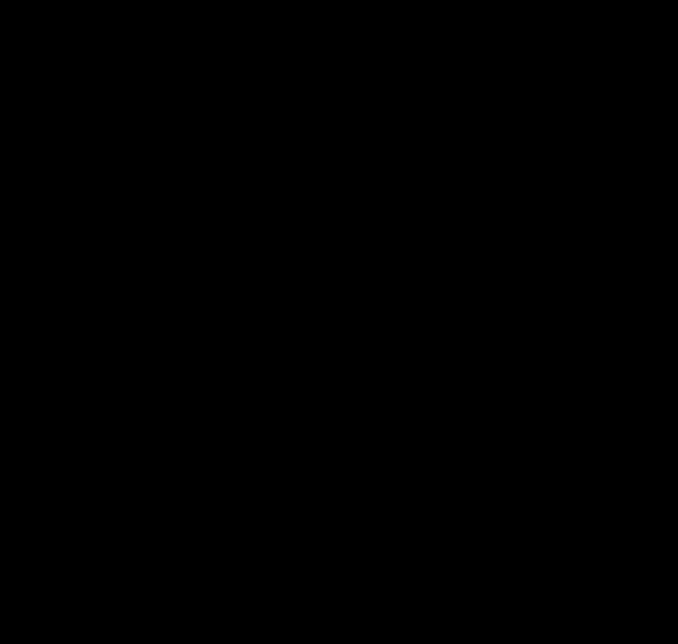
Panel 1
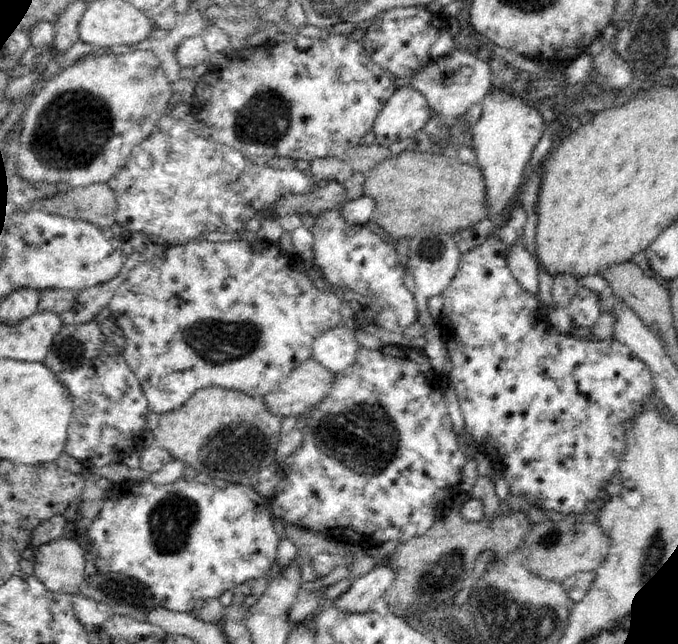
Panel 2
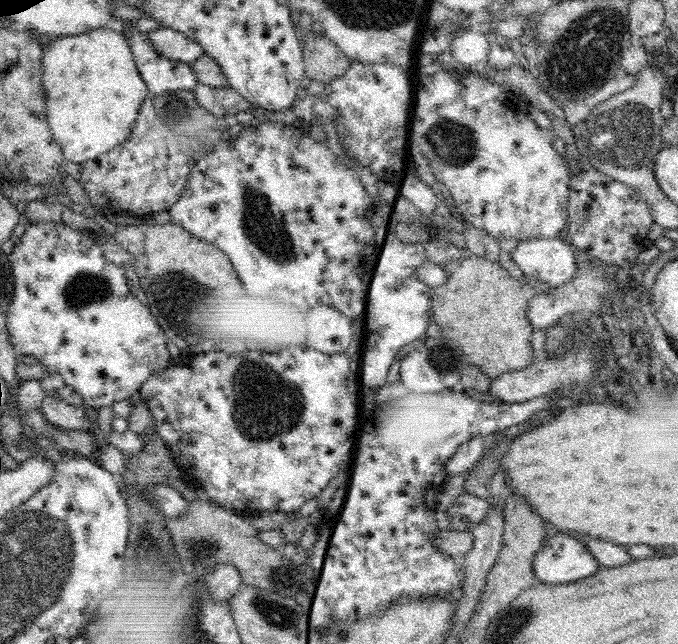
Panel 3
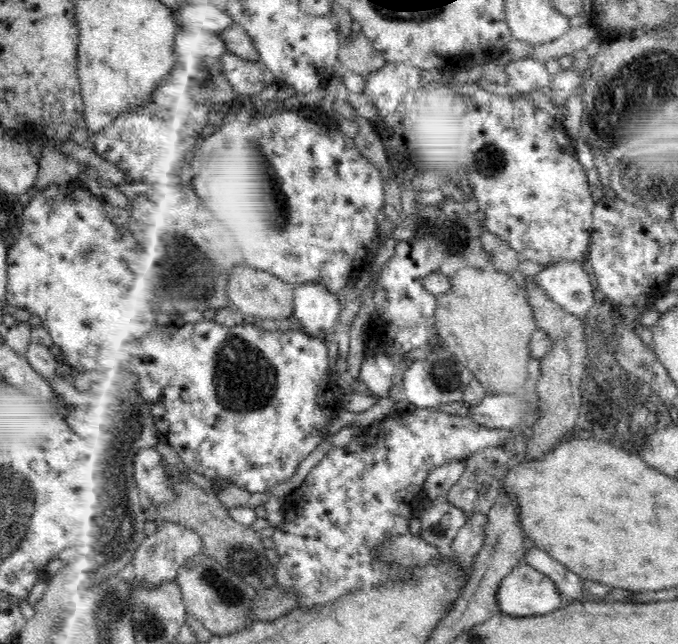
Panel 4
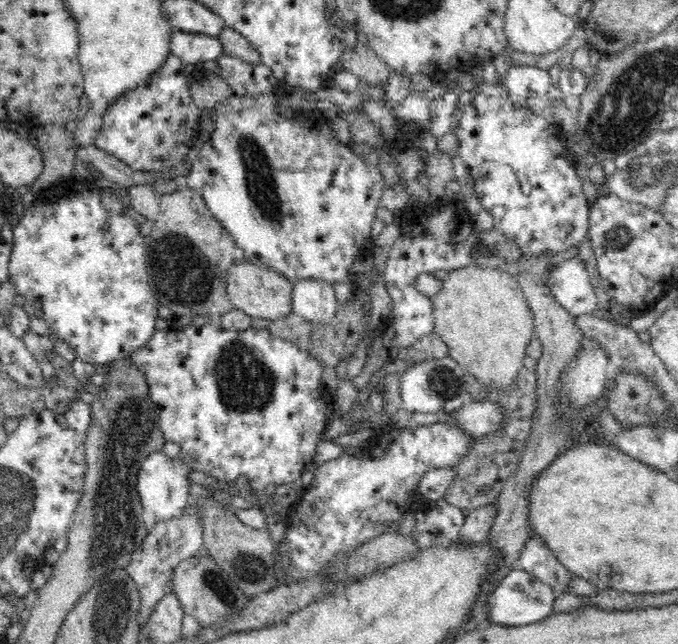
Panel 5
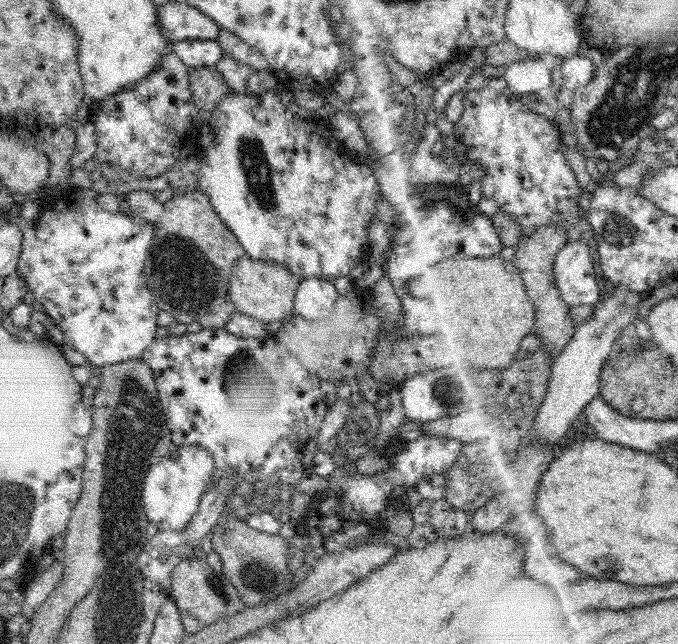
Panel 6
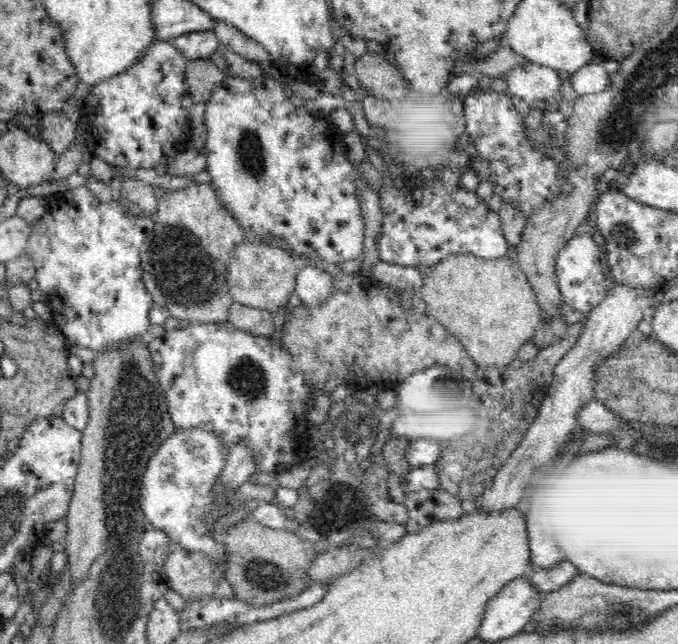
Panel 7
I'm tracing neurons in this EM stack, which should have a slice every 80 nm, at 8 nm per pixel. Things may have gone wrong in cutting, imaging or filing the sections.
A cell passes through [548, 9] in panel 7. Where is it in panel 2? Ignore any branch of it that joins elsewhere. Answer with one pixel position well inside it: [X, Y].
[116, 23]

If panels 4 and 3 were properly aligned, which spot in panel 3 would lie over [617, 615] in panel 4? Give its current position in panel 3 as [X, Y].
[651, 571]

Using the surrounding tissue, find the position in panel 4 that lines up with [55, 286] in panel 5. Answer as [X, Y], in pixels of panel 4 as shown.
[54, 291]

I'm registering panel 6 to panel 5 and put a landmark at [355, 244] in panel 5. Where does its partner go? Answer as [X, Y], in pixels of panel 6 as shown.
[357, 250]

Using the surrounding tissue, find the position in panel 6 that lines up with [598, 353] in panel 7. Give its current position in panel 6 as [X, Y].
[596, 347]

